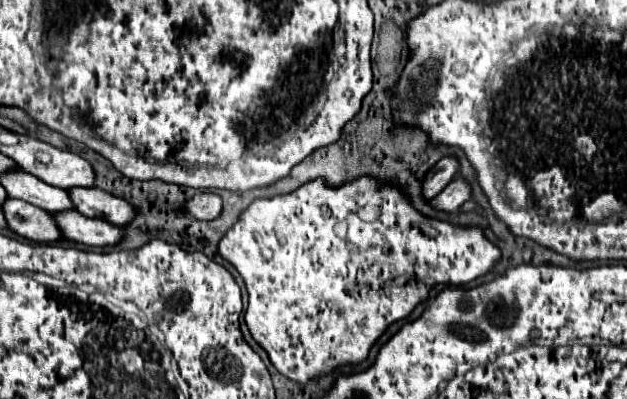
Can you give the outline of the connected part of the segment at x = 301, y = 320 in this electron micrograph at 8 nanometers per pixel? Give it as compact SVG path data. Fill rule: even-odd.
M367 175L365 177L357 177L341 187L331 187L327 185L325 179L313 179L313 183L305 183L301 185L297 191L289 193L289 195L275 195L275 197L257 197L241 215L239 215L239 221L235 221L227 233L221 237L219 241L219 255L229 261L237 271L239 275L243 277L245 281L245 287L247 287L247 293L249 293L249 305L247 305L247 311L245 311L245 323L251 331L251 337L267 351L271 363L275 365L275 369L289 377L291 381L295 383L311 383L313 379L317 377L323 377L323 375L329 375L333 373L337 367L343 367L343 365L355 365L355 363L363 363L367 357L369 357L369 351L371 347L377 343L377 339L387 331L387 327L399 319L405 319L419 303L427 301L429 299L429 291L435 287L435 285L465 285L481 275L487 275L499 261L501 261L501 249L491 243L483 229L479 225L471 225L471 227L465 227L465 225L453 225L449 221L439 221L439 219L431 219L431 217L425 217L423 213L419 213L413 205L411 205L411 199L407 193L401 191L401 187L373 187L373 179L369 179ZM363 207L375 207L379 213L379 217L375 221L363 221L359 217L359 211Z

